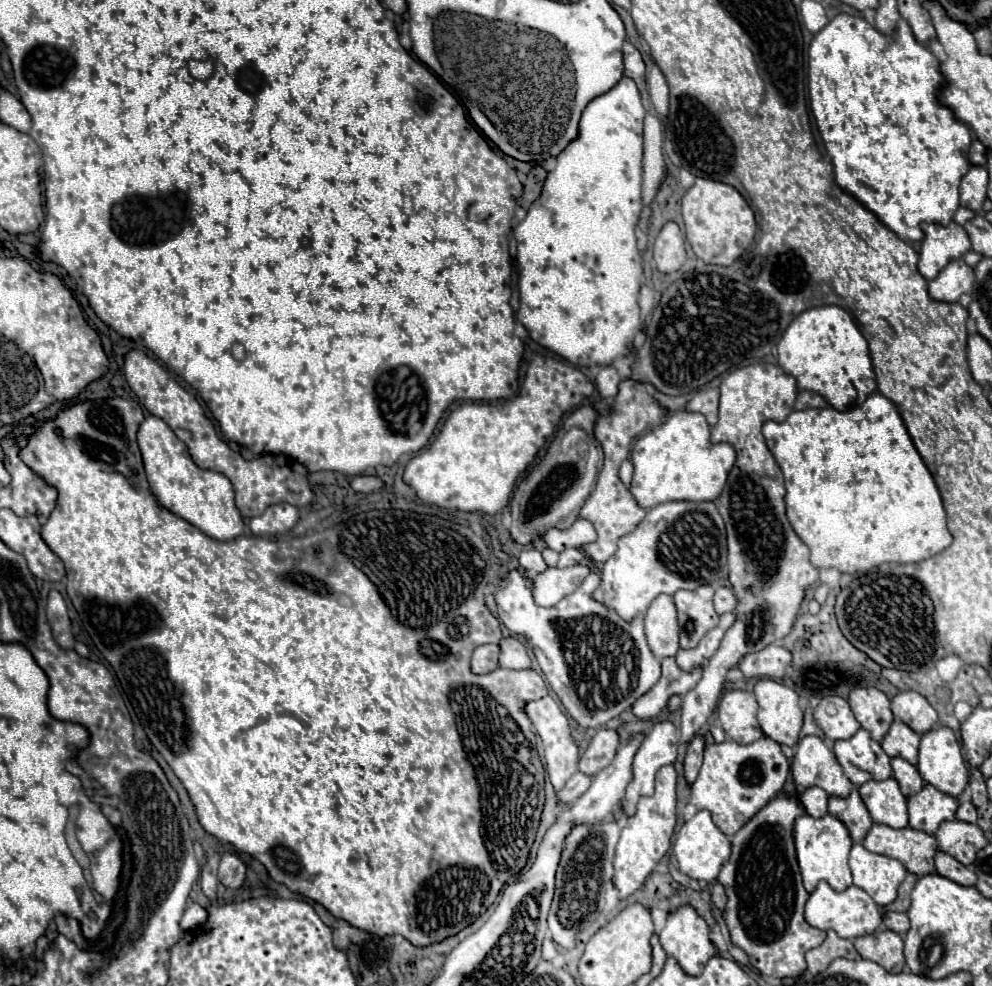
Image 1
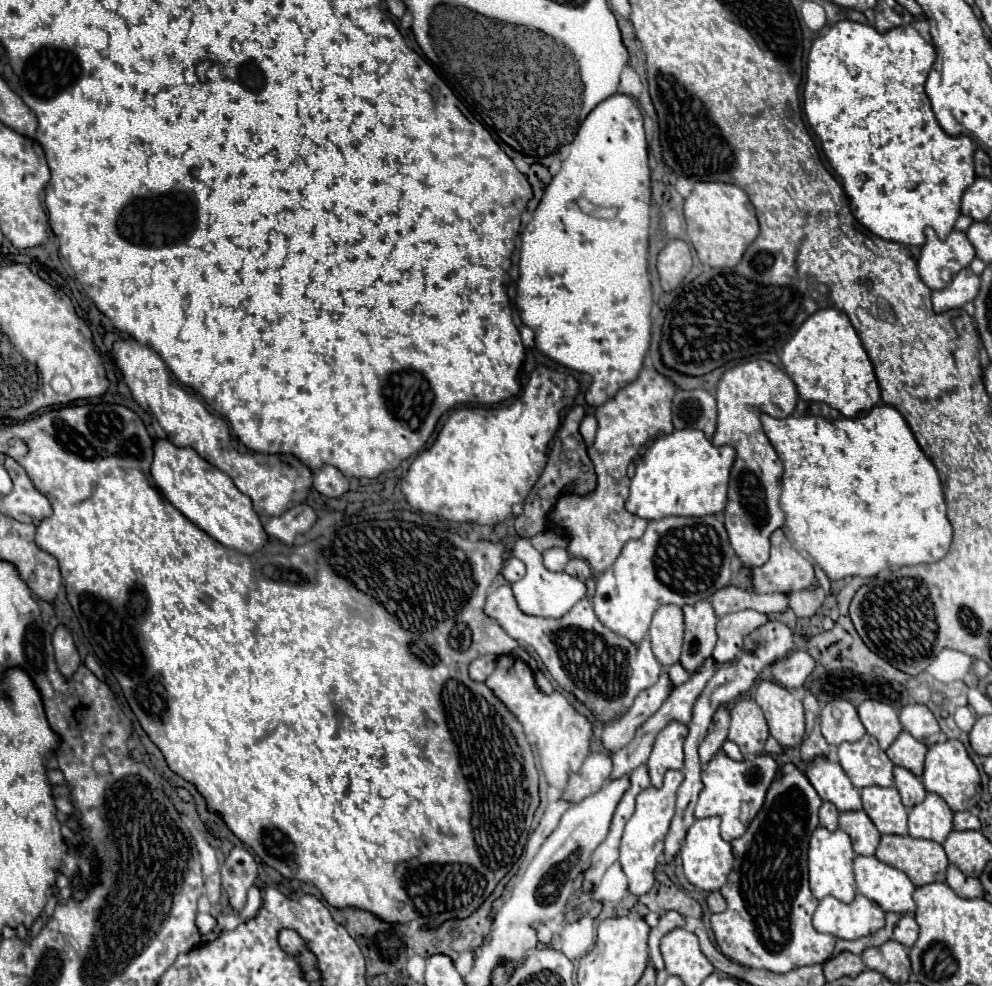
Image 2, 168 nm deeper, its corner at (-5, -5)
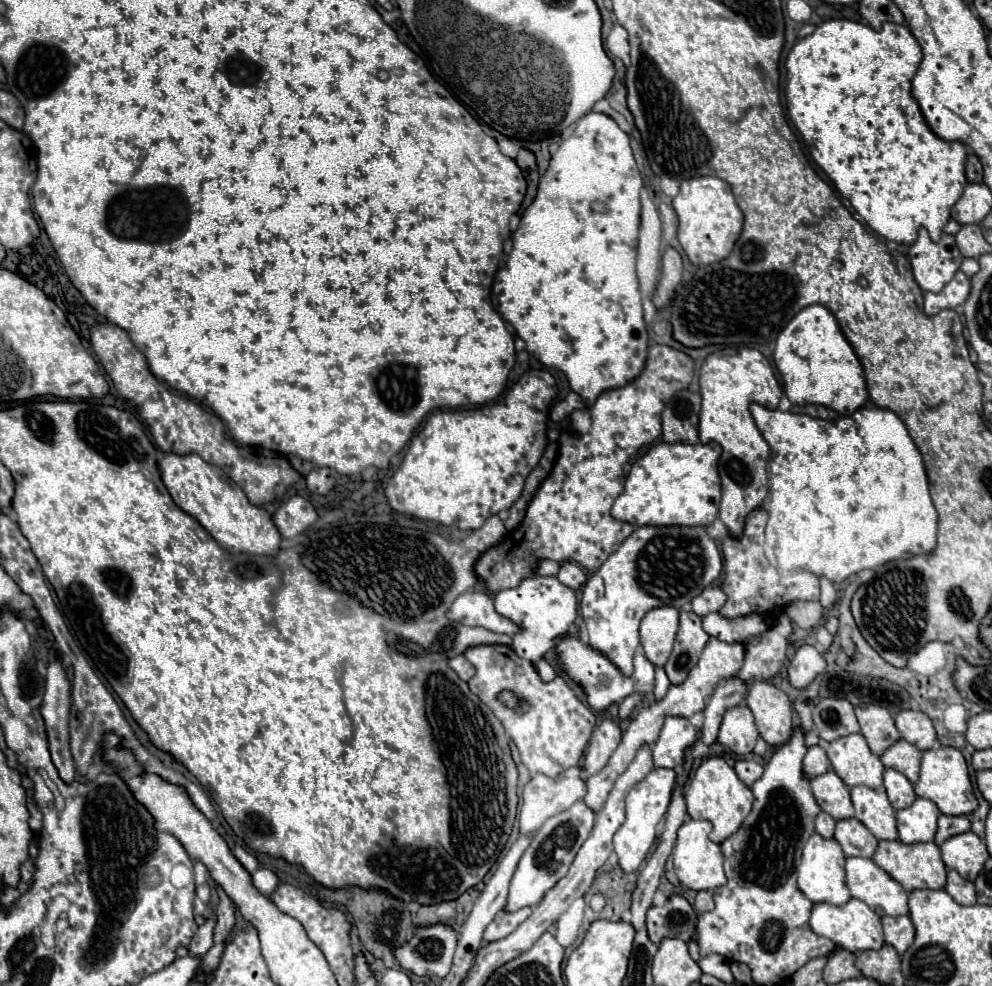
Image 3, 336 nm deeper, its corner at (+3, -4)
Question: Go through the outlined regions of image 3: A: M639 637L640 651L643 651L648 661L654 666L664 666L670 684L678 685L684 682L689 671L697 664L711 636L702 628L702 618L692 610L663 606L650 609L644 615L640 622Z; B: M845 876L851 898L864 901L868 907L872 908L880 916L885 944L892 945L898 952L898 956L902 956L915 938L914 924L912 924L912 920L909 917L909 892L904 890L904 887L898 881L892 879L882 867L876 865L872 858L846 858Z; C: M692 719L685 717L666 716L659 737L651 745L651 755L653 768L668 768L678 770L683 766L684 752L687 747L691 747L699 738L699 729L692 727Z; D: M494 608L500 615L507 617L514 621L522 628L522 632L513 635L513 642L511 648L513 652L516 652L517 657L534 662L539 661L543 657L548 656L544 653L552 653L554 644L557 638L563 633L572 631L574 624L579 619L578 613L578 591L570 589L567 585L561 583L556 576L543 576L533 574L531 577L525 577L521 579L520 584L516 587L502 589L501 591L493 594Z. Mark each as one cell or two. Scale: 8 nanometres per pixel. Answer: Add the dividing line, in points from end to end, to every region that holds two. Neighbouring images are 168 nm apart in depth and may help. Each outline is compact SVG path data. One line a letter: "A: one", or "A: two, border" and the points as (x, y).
A: two, border (679, 610), (674, 642), (671, 653), (664, 665)
B: two, border (908, 915), (884, 915), (880, 917)
C: one
D: one

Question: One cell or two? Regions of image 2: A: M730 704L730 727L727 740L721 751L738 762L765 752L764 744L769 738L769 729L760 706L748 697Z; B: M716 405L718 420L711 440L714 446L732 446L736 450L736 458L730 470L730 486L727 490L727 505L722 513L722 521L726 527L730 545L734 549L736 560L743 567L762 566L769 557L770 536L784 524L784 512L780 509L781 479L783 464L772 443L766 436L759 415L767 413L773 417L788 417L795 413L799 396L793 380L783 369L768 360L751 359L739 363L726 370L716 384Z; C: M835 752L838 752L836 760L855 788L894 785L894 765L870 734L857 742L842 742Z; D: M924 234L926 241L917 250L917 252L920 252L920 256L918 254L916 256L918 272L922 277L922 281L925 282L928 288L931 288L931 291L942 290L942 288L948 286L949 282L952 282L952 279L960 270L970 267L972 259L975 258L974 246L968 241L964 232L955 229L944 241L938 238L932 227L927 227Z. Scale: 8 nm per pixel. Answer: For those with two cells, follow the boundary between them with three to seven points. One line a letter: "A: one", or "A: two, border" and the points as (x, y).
A: two, border (727, 739), (730, 739), (746, 757)
B: one
C: one
D: one

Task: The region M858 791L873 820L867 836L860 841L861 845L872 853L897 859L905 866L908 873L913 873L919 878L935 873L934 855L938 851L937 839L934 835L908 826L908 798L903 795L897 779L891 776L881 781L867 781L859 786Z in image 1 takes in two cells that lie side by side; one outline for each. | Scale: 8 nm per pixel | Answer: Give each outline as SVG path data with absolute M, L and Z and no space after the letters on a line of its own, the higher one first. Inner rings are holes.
M891 776L881 781L867 781L858 791L874 823L895 829L908 826L908 798L903 795L897 779Z
M872 823L861 845L872 853L897 859L908 873L923 877L935 873L934 855L938 844L934 835L925 831L903 827L895 829L882 823Z

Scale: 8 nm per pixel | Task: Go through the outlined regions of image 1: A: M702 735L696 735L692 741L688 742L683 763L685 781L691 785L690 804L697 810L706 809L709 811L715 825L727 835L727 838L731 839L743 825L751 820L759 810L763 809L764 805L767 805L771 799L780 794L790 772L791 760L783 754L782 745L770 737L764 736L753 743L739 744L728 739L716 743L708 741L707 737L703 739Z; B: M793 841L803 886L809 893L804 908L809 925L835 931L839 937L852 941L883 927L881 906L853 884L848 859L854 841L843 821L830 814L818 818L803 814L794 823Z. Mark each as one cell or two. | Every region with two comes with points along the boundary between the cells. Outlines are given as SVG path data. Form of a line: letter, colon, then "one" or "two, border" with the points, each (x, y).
A: two, border (707, 740), (703, 747), (702, 763), (692, 785)
B: two, border (852, 884), (843, 890), (837, 891), (822, 879), (809, 894)

